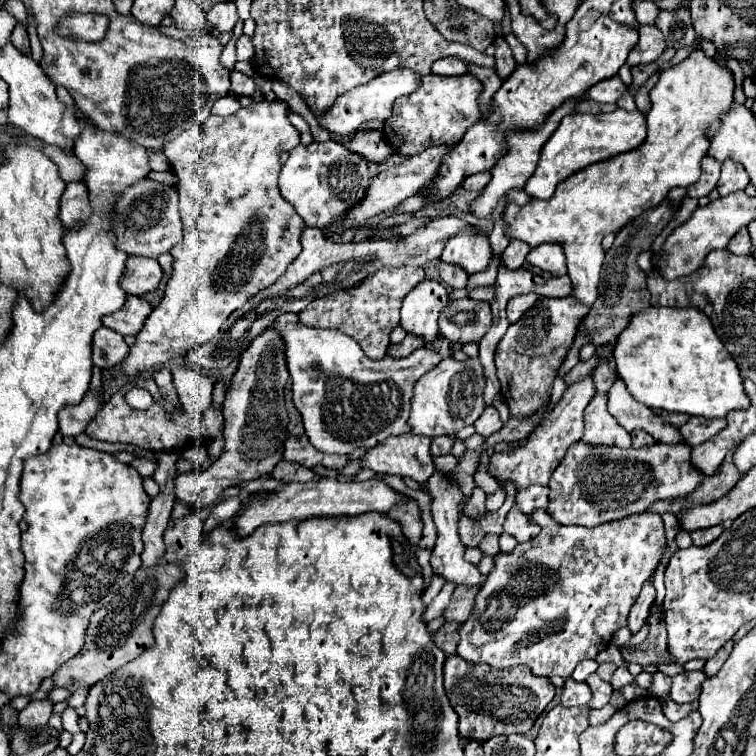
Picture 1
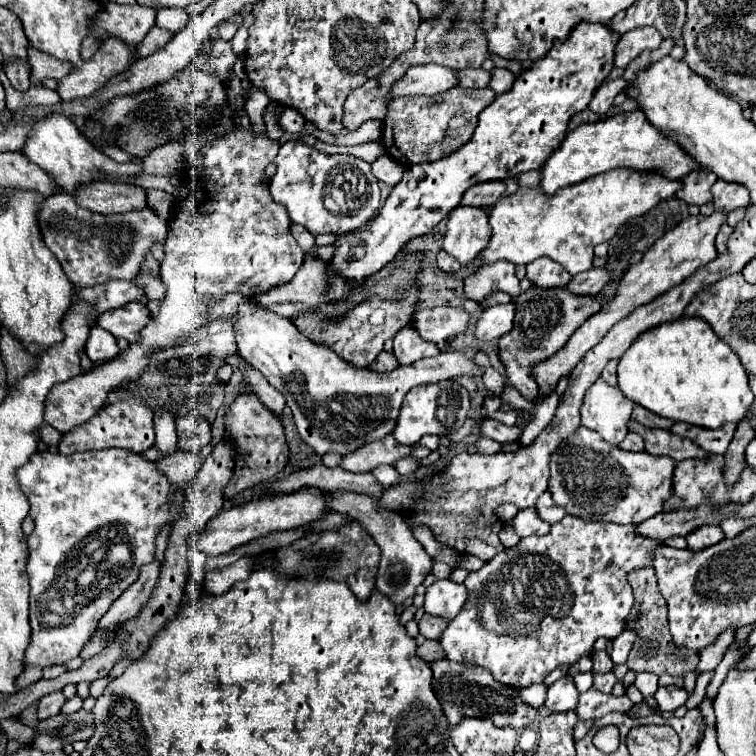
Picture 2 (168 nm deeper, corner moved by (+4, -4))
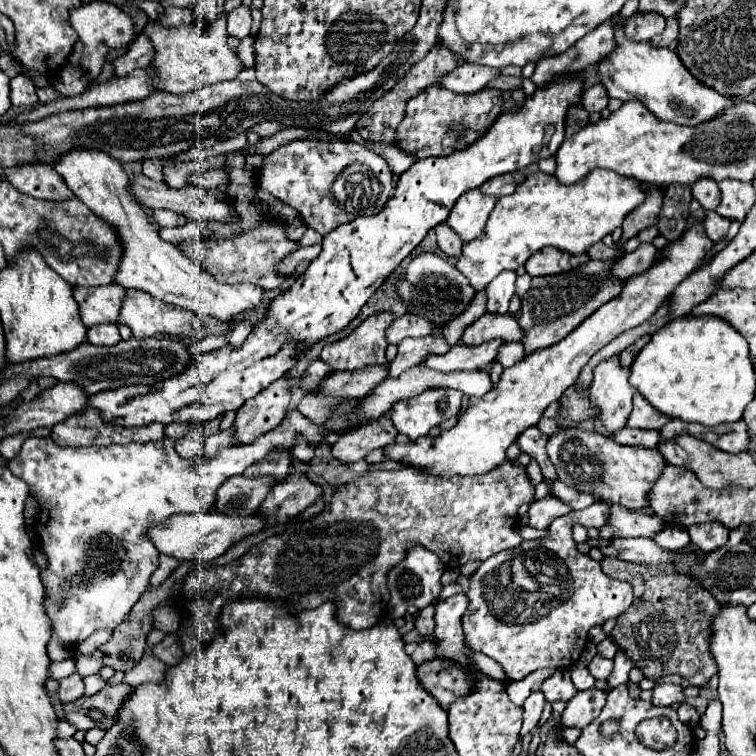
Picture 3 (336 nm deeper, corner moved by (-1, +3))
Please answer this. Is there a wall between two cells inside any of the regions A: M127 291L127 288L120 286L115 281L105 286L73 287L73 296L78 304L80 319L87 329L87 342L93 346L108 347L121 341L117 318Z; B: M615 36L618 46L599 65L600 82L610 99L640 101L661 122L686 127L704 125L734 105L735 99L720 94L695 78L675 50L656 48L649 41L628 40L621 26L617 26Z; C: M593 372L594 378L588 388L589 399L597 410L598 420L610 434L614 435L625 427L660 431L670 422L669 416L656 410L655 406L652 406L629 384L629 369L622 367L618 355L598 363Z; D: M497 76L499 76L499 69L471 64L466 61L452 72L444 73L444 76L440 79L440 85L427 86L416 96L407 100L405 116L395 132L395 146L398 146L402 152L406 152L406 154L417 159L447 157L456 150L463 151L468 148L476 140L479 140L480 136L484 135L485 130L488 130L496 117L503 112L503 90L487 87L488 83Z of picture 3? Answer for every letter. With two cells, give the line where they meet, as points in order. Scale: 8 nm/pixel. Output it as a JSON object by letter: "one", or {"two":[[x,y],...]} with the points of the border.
{"A":{"two":[[116,323],[98,323],[87,329]]},"B":"one","C":{"two":[[636,392],[632,397],[632,408],[627,417],[627,426]]},"D":{"two":[[440,85],[455,93],[471,93],[487,87]]}}

